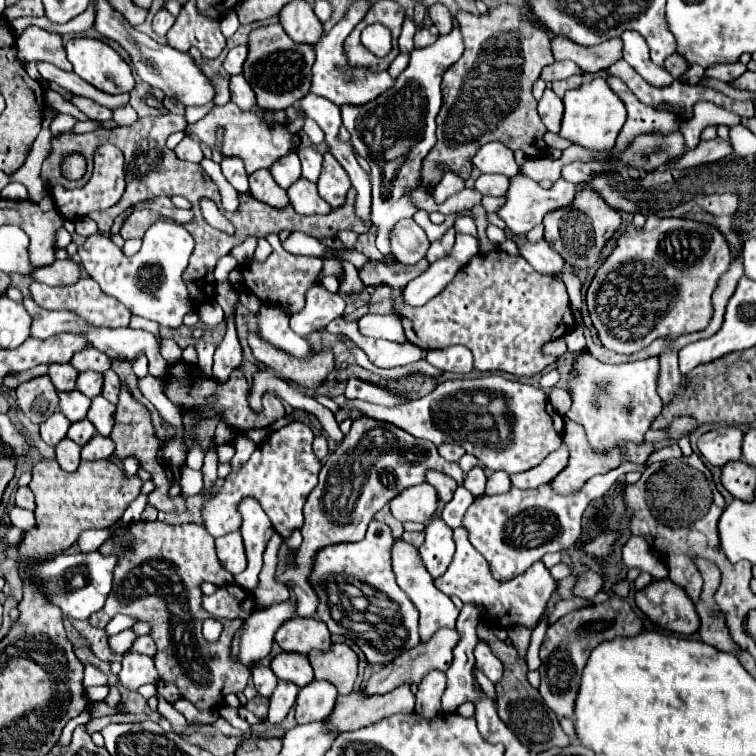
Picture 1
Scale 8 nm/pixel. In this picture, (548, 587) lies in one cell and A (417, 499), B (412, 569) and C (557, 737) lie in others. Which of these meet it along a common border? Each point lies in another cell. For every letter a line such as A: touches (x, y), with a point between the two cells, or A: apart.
A: apart
B: touches (440, 589)
C: touches (489, 624)

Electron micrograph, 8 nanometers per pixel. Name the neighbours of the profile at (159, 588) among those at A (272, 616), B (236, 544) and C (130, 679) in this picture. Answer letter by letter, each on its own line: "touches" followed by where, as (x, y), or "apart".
A: touches (234, 655)
B: touches (218, 559)
C: touches (156, 669)

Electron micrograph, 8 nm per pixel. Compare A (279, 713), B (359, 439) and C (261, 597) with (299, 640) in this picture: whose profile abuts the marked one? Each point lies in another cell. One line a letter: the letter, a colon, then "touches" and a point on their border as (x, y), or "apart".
A: apart
B: touches (306, 617)
C: apart

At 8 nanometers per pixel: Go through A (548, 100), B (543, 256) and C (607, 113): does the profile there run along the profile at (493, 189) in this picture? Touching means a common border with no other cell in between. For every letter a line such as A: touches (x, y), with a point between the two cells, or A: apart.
A: apart
B: apart
C: apart

